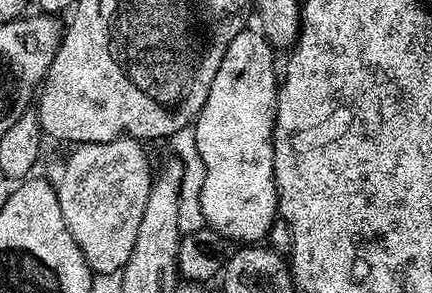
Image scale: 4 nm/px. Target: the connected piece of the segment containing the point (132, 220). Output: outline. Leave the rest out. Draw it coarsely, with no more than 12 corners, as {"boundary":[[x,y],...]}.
{"boundary":[[137,137],[71,149],[60,215],[91,274],[117,274],[152,180]]}

